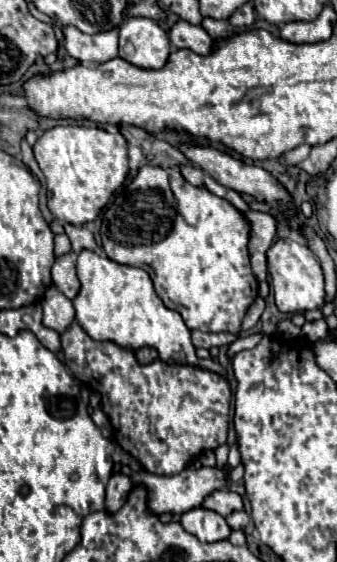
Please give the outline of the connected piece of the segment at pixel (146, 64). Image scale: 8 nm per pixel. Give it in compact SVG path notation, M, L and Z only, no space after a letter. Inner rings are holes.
M129 17L119 29L119 57L143 69L161 69L169 57L169 37L153 19Z

